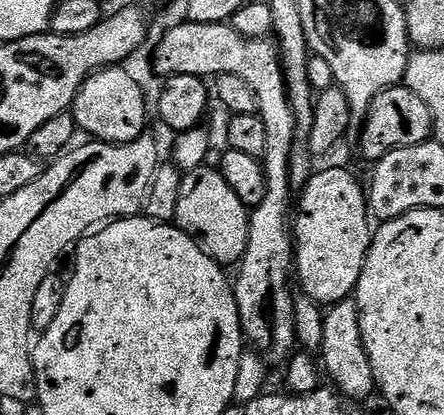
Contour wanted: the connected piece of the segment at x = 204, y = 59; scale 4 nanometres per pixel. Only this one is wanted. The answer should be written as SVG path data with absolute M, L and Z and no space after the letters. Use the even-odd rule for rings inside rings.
M182 20L178 26L173 26L161 38L157 51L153 54L153 66L161 76L195 76L208 79L218 74L234 74L242 80L247 80L251 92L255 92L257 113L260 114L263 124L267 128L267 148L263 165L267 176L267 196L258 206L252 207L249 216L249 231L247 232L247 252L243 252L239 265L236 267L237 278L233 282L233 295L239 308L241 333L244 341L249 342L254 351L270 367L288 363L297 346L297 333L295 332L295 310L293 308L294 291L289 291L289 278L295 274L295 243L291 233L291 202L289 197L295 194L289 175L289 161L293 146L297 143L297 129L295 116L291 112L291 104L285 87L285 73L281 67L281 55L269 38L244 38L235 32L229 24L195 24Z

